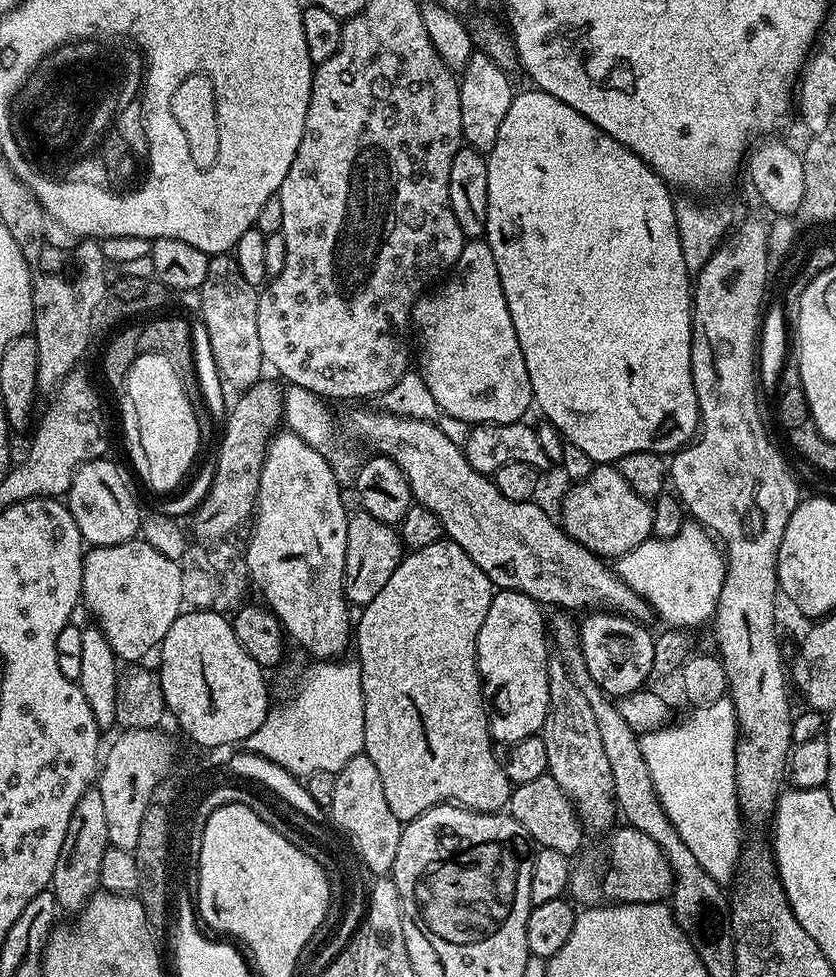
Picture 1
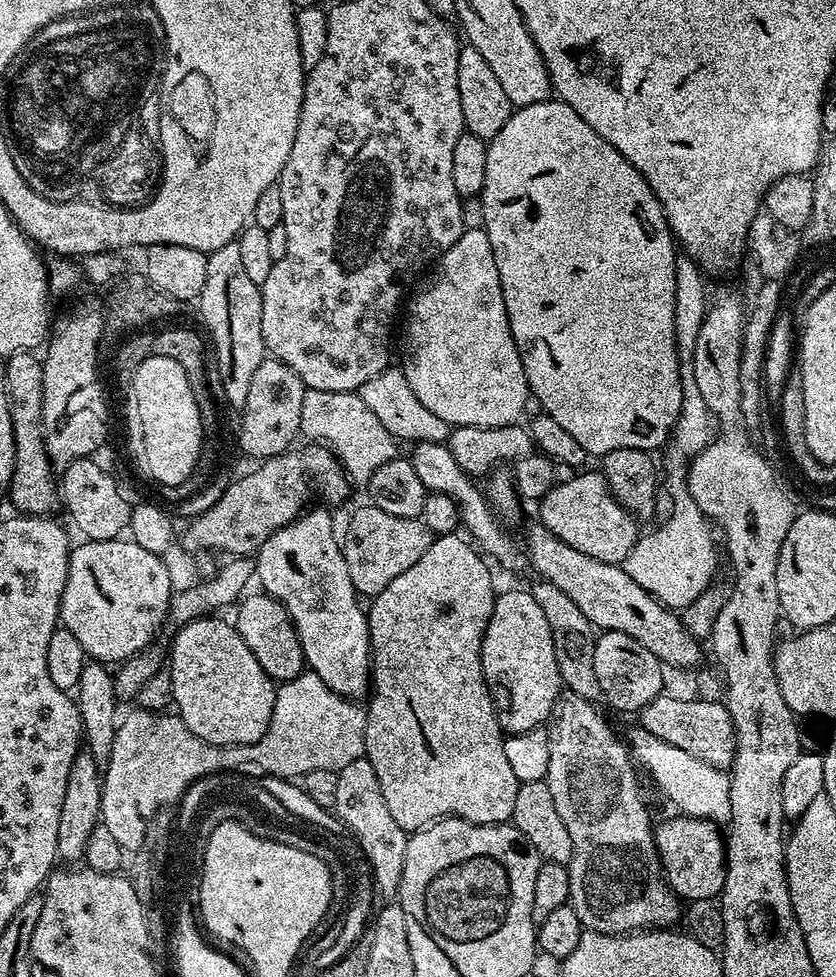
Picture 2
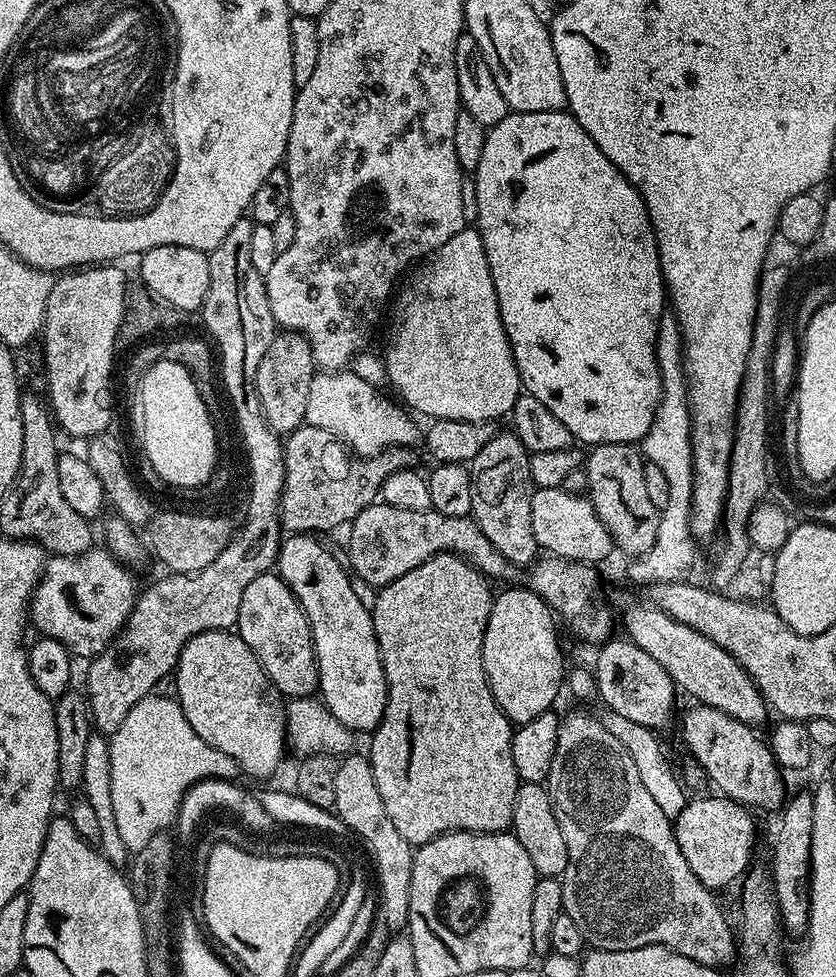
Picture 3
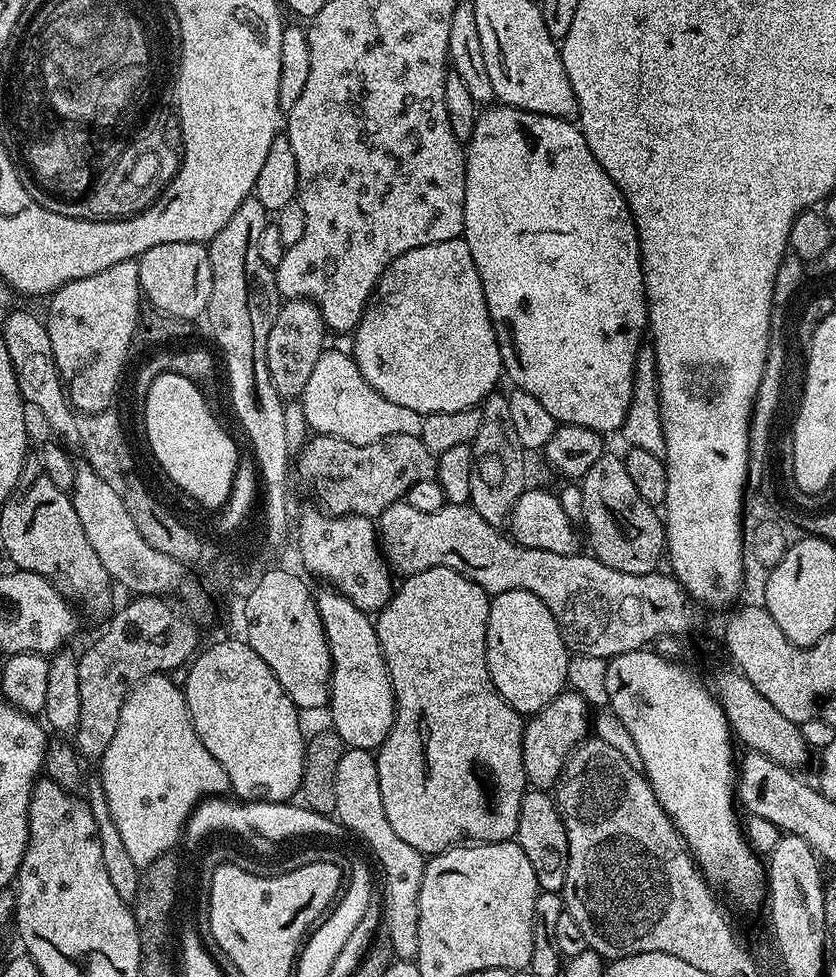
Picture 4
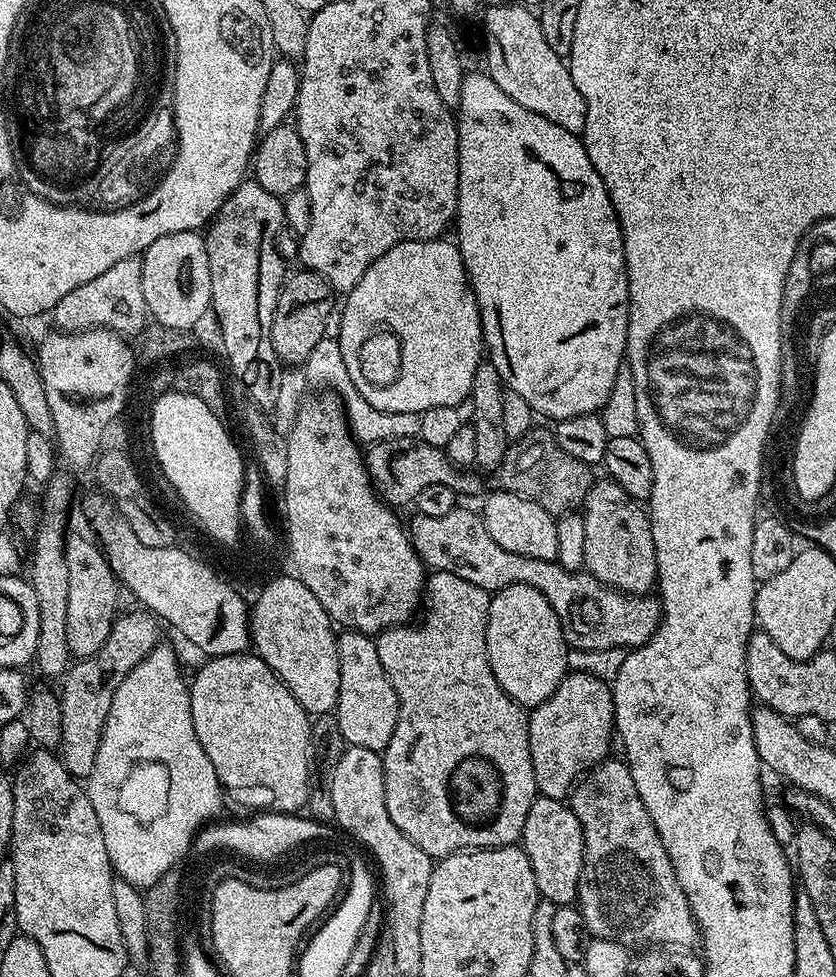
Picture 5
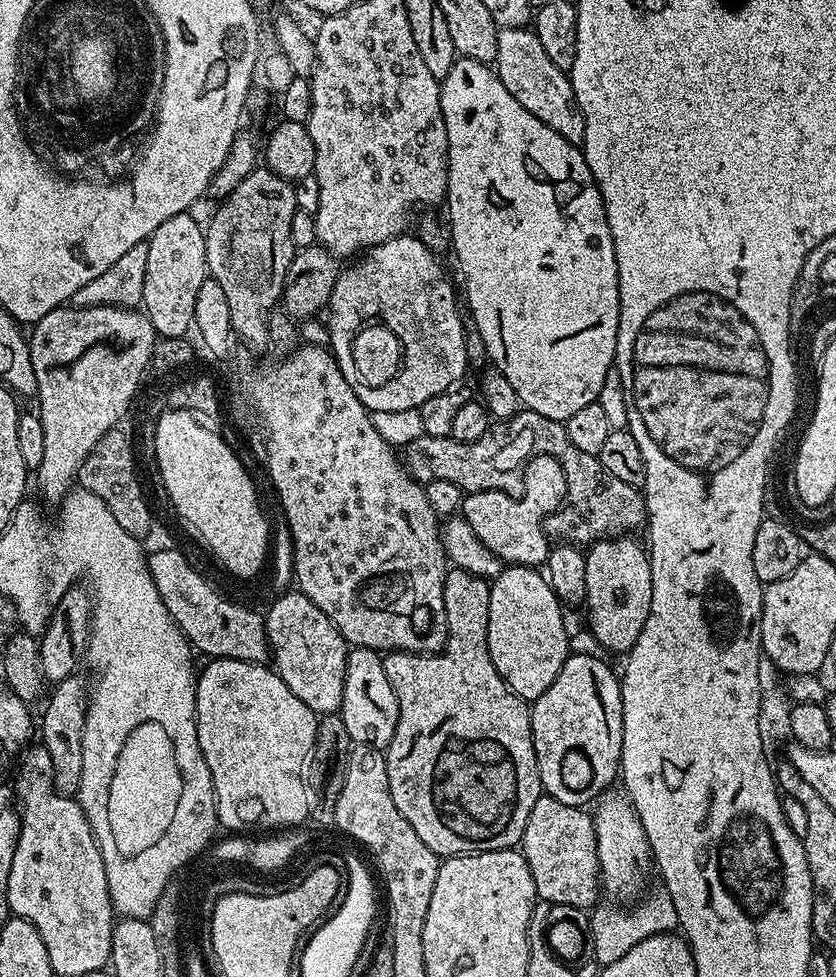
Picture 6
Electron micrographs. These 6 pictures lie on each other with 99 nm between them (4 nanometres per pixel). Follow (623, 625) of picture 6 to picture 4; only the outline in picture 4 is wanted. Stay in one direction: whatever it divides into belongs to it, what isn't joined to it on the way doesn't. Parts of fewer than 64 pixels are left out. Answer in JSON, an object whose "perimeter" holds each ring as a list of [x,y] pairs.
{"perimeter":[[[605,451],[604,456],[586,470],[579,486],[585,511],[582,524],[588,527],[586,544],[592,547],[589,548],[591,555],[610,566],[610,570],[622,570],[622,574],[657,571],[666,556],[664,521],[661,513],[638,494],[634,482],[630,482],[623,455]]]}

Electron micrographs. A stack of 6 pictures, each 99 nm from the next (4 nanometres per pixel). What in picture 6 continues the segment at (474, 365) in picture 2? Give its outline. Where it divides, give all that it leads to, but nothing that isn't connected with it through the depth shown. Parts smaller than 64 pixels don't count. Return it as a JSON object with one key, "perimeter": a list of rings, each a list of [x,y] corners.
{"perimeter":[[[419,235],[395,236],[378,246],[367,249],[340,277],[328,300],[326,323],[330,351],[335,356],[346,382],[358,394],[368,411],[393,412],[394,410],[420,409],[434,394],[457,387],[469,371],[466,356],[464,319],[456,305],[458,288],[448,281],[437,253],[427,248]]]}

